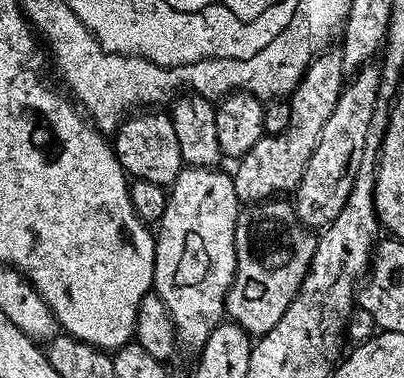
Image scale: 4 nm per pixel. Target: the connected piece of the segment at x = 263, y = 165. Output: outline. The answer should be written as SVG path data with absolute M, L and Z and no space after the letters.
M325 51L309 60L304 78L290 95L290 123L286 129L258 139L258 143L254 143L254 147L250 147L250 151L246 151L246 155L235 162L232 182L237 201L259 203L291 194L295 190L306 171L306 163L310 163L310 155L314 155L314 147L318 147L326 119L334 115L334 107L345 84L346 70L339 52Z

